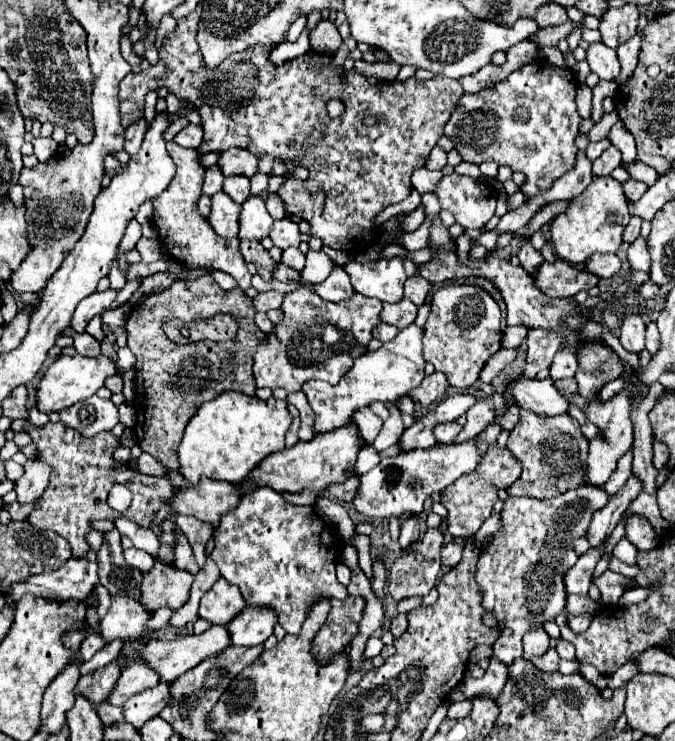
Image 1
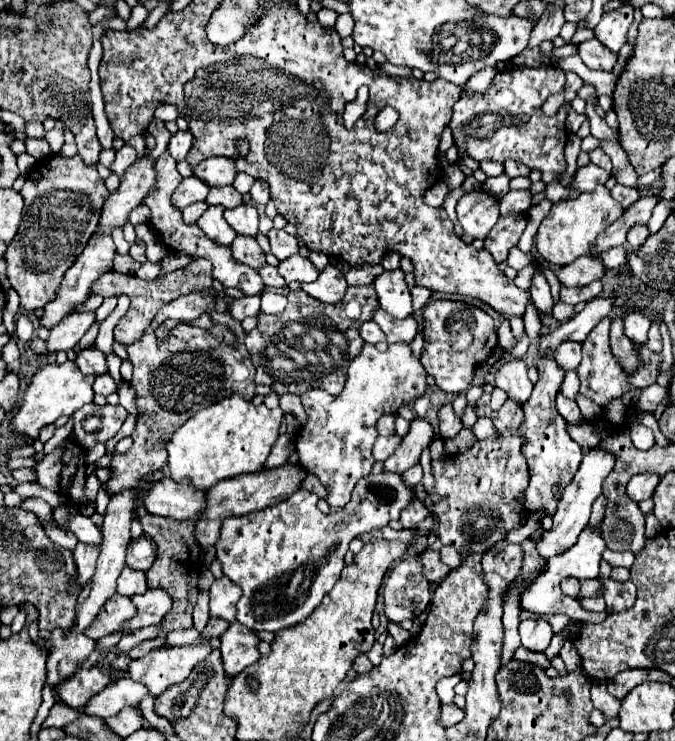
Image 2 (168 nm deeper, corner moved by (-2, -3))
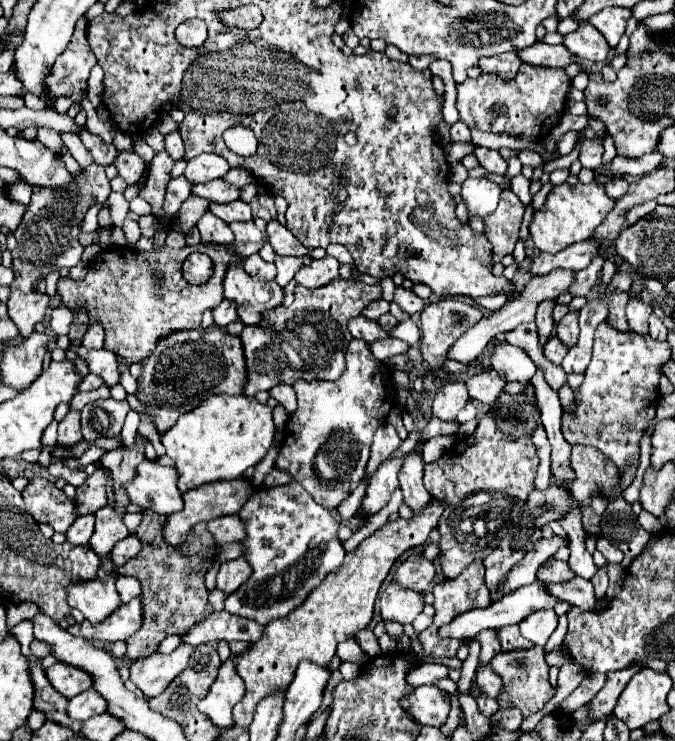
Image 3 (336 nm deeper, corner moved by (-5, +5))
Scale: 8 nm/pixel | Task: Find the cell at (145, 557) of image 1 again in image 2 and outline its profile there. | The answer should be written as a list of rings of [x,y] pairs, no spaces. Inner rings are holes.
[[[124,564],[122,574],[118,578],[118,594],[134,596],[134,594],[146,592],[146,590],[148,590],[148,586],[146,586],[146,572],[134,570],[128,564]]]

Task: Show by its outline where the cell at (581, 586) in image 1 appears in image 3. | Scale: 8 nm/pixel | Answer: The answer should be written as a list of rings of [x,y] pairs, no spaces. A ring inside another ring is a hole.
[[[549,558],[541,564],[539,572],[537,572],[537,578],[541,582],[547,582],[547,584],[555,584],[555,582],[567,582],[571,580],[575,574],[571,572],[569,564],[567,562],[561,562],[561,560],[555,560],[555,558]]]

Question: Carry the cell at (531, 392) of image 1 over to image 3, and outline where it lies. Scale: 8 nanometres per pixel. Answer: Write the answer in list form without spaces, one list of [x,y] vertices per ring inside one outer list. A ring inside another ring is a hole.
[[[509,342],[495,344],[493,354],[491,354],[491,368],[495,372],[499,372],[499,376],[507,382],[513,382],[513,380],[529,382],[537,370],[537,366],[525,354],[525,350],[517,348]]]

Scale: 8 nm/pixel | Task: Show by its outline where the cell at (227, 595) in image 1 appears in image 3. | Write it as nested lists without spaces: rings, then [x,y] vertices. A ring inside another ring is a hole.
[[[245,558],[223,562],[217,574],[217,588],[223,590],[225,594],[231,594],[251,576],[251,572],[253,570]]]

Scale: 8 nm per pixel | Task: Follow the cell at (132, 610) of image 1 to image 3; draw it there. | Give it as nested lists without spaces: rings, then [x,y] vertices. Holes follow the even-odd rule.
[[[115,576],[79,580],[79,584],[67,586],[67,604],[79,610],[91,624],[103,622],[115,608],[119,608],[119,592],[115,588]]]

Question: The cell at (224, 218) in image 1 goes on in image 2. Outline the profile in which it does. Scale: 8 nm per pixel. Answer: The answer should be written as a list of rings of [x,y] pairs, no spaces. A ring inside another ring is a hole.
[[[210,206],[200,218],[198,218],[198,226],[202,228],[202,232],[212,238],[214,242],[218,244],[224,244],[224,246],[230,246],[232,240],[236,238],[236,232],[228,226],[228,222],[224,220],[224,210],[226,208],[220,208],[220,206]]]

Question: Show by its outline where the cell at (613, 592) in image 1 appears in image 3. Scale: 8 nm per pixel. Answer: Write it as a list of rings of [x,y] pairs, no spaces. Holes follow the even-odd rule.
[[[571,578],[569,582],[563,584],[547,584],[547,592],[559,600],[569,602],[571,606],[583,608],[583,610],[597,610],[599,600],[593,594],[591,582],[583,578]]]

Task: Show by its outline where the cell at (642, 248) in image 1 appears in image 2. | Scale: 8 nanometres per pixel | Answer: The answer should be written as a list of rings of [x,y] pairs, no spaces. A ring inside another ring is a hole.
[[[636,226],[636,228],[632,228],[632,232],[628,232],[628,246],[630,246],[632,250],[638,250],[640,244],[644,244],[644,240],[646,240],[648,236],[650,236],[650,232],[648,232],[646,226]]]

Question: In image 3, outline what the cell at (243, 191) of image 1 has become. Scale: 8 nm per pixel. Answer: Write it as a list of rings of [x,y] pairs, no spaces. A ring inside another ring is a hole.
[[[211,180],[211,182],[203,182],[203,184],[195,184],[191,188],[191,194],[207,198],[209,202],[233,202],[239,200],[239,188],[223,182],[223,180]]]

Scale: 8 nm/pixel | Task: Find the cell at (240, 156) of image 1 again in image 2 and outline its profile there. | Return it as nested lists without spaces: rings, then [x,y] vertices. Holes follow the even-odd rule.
[[[212,156],[194,168],[194,176],[202,178],[210,186],[228,186],[234,182],[236,174],[236,160],[226,156]]]

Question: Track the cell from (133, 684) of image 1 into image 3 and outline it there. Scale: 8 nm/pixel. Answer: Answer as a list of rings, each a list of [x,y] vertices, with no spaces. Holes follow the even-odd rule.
[[[93,688],[71,698],[69,706],[67,706],[67,716],[77,722],[85,722],[87,718],[103,714],[103,712],[105,712],[105,700]]]

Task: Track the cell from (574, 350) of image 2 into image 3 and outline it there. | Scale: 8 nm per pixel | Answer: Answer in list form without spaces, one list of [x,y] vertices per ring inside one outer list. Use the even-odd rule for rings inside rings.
[[[567,312],[561,322],[557,324],[557,336],[563,340],[563,344],[567,344],[569,348],[575,346],[577,336],[579,336],[579,326],[577,326],[577,312]]]

